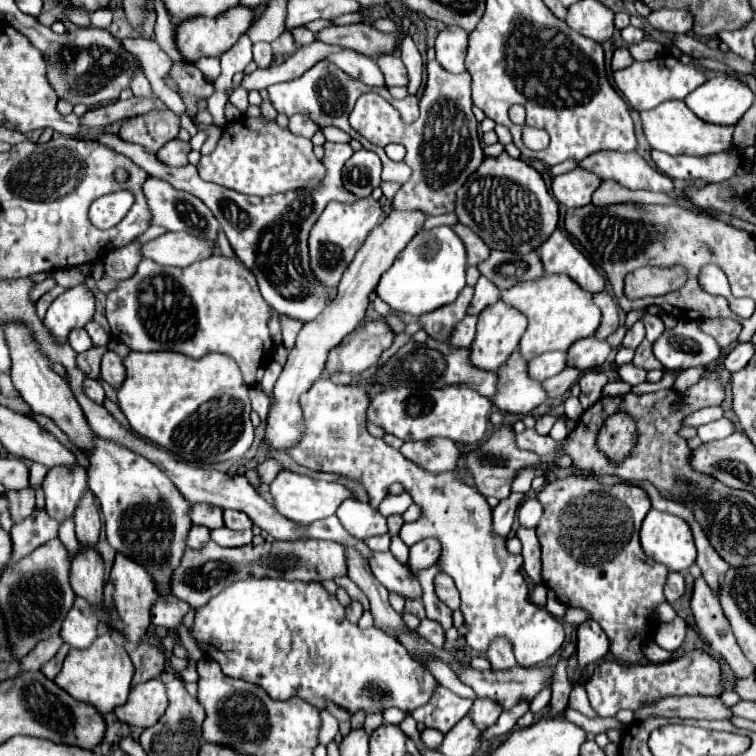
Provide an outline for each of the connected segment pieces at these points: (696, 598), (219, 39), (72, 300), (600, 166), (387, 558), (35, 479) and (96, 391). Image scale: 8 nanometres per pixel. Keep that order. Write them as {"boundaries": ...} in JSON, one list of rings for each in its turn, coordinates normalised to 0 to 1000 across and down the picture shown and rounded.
{"boundaries":[[[[919,766],[917,790],[914,790],[914,808],[919,813],[919,824],[925,829],[925,840],[940,853],[946,864],[951,864],[972,888],[975,896],[999,893],[999,882],[983,866],[975,853],[975,845],[962,824],[962,816],[954,808],[948,787],[935,776],[933,766]]],[[[311,7],[303,15],[298,15],[295,20],[287,20],[279,25],[258,22],[253,28],[239,30],[231,38],[231,62],[239,73],[239,78],[253,86],[258,86],[266,75],[292,75],[332,36],[332,30],[335,30],[335,15],[327,9],[319,9],[319,7]]],[[[102,377],[81,388],[73,401],[67,401],[67,411],[62,409],[60,433],[70,440],[73,448],[89,451],[94,433],[112,433],[126,417],[126,390],[112,377]]],[[[790,200],[774,208],[766,218],[776,226],[787,226],[795,237],[813,237],[832,250],[861,250],[872,255],[890,250],[890,239],[872,229],[843,200]]],[[[517,729],[512,731],[493,731],[491,739],[491,755],[496,761],[496,766],[515,782],[515,784],[525,784],[536,792],[557,792],[560,782],[554,769],[544,761],[538,747],[530,747]]],[[[41,612],[38,626],[41,626],[41,644],[54,642],[54,639],[57,639],[57,631],[60,631],[60,626],[62,626],[62,618],[60,618],[60,615],[52,615],[52,612]]],[[[115,501],[110,507],[110,517],[126,533],[136,533],[136,528],[139,528],[139,517],[136,517],[136,512],[134,512],[134,507],[128,501]]]]}

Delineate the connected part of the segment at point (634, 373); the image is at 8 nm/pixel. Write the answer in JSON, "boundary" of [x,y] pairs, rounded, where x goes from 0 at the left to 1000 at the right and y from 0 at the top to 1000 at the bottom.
{"boundary":[[[837,480],[819,483],[819,485],[816,485],[816,493],[819,493],[819,499],[821,499],[827,507],[835,507],[835,509],[851,507],[851,504],[853,504],[853,496],[856,496],[856,491],[840,485]]]}

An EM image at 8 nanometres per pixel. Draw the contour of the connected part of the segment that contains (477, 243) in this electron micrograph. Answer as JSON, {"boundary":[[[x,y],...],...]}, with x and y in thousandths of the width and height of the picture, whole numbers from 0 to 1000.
{"boundary":[[[602,295],[597,303],[607,311],[607,316],[610,316],[612,324],[615,324],[618,351],[634,351],[639,343],[644,343],[644,337],[649,335],[649,329],[644,329],[642,321],[639,321],[620,300],[615,300],[615,298],[610,298],[610,295]]]}

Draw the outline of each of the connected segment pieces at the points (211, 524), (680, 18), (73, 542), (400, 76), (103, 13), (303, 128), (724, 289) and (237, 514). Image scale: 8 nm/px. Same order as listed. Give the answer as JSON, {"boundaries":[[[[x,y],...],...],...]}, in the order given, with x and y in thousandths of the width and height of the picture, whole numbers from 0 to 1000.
{"boundaries":[[[[258,665],[253,673],[253,689],[276,700],[287,700],[295,694],[295,673],[274,665]]],[[[861,15],[861,20],[856,22],[856,30],[864,38],[890,44],[890,46],[909,44],[917,36],[911,15]]],[[[89,684],[89,687],[78,694],[78,713],[81,713],[83,721],[89,724],[91,739],[97,739],[99,731],[102,731],[102,726],[104,726],[104,716],[102,716],[102,710],[99,710],[99,694],[97,694],[97,687],[94,687],[94,684]]],[[[504,73],[499,75],[499,86],[509,99],[509,110],[512,115],[538,115],[541,102],[538,102],[538,91],[533,86],[533,81],[522,73]]],[[[131,12],[126,17],[118,17],[120,20],[120,33],[123,36],[134,36],[134,38],[142,38],[147,33],[147,15],[144,12]]],[[[385,152],[382,155],[382,171],[390,176],[390,179],[398,179],[398,181],[414,181],[414,176],[422,171],[417,163],[411,163],[411,157],[406,152]]],[[[946,351],[930,353],[930,358],[927,358],[927,380],[935,382],[938,388],[946,388],[946,390],[956,390],[956,393],[967,390],[959,361],[951,358],[951,353],[946,353]]],[[[298,673],[298,694],[306,700],[332,700],[335,692],[332,687],[313,673]]]]}

